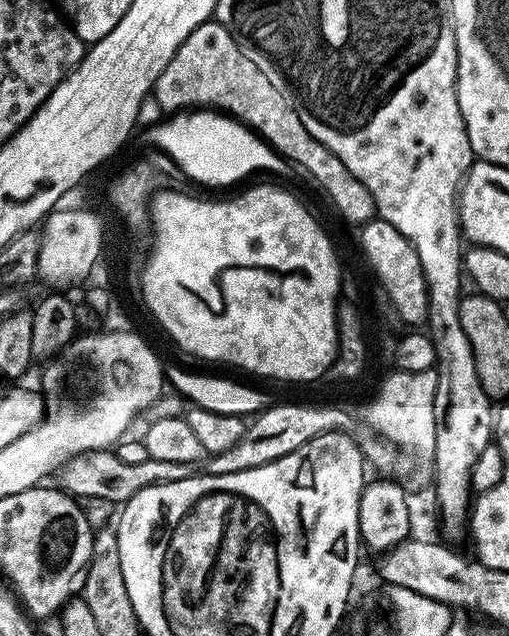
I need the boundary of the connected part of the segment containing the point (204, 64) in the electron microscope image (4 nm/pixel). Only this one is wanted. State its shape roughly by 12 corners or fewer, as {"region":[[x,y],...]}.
{"region":[[198,25],[153,94],[234,115],[349,224],[373,195],[305,131],[294,100],[224,25]]}

